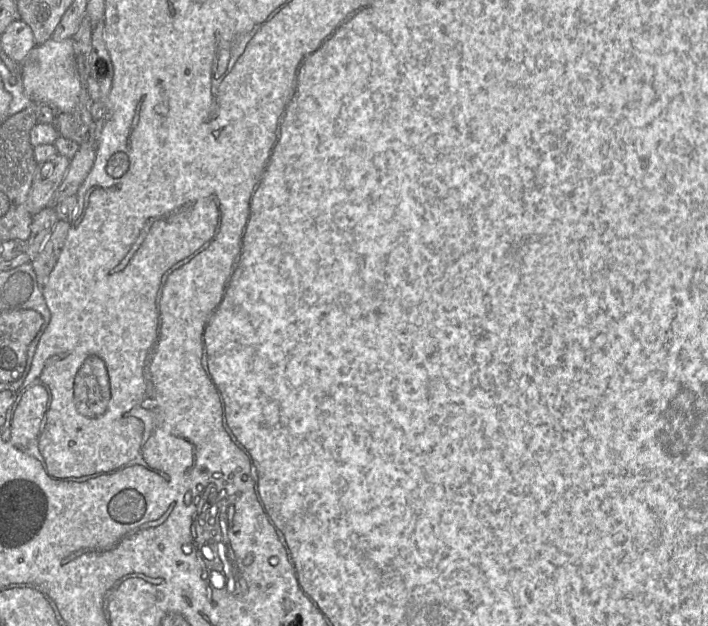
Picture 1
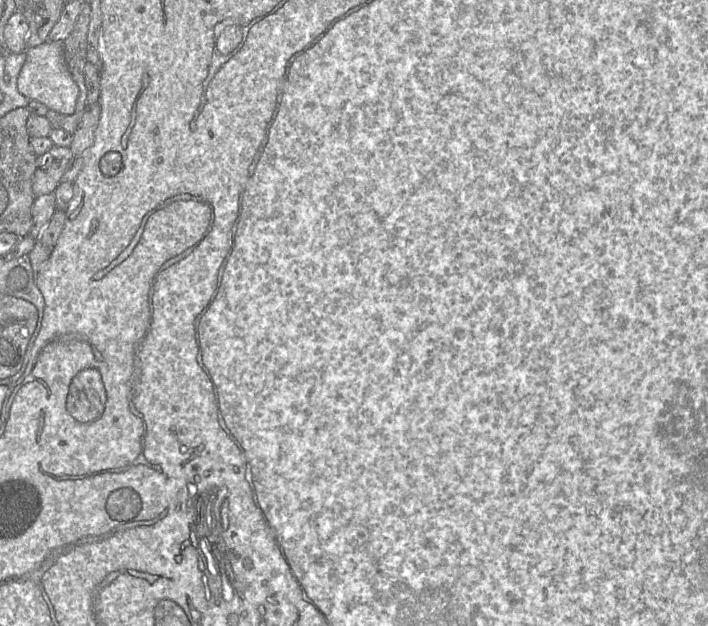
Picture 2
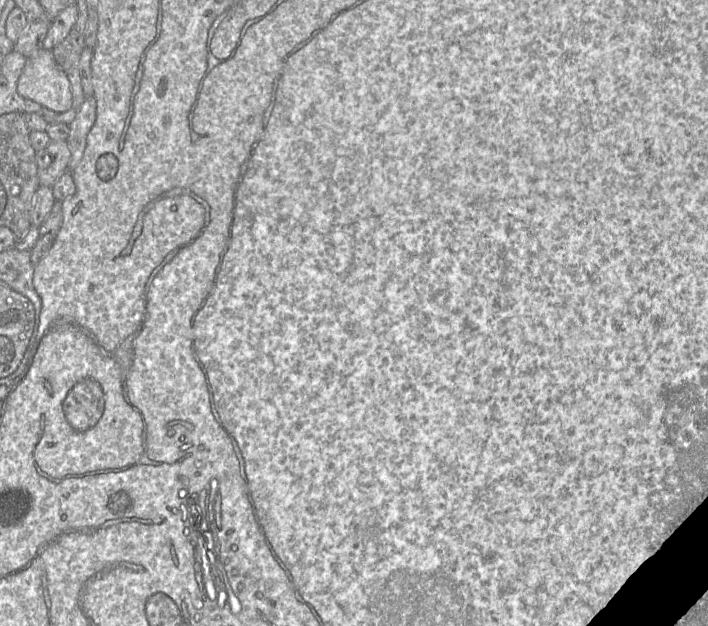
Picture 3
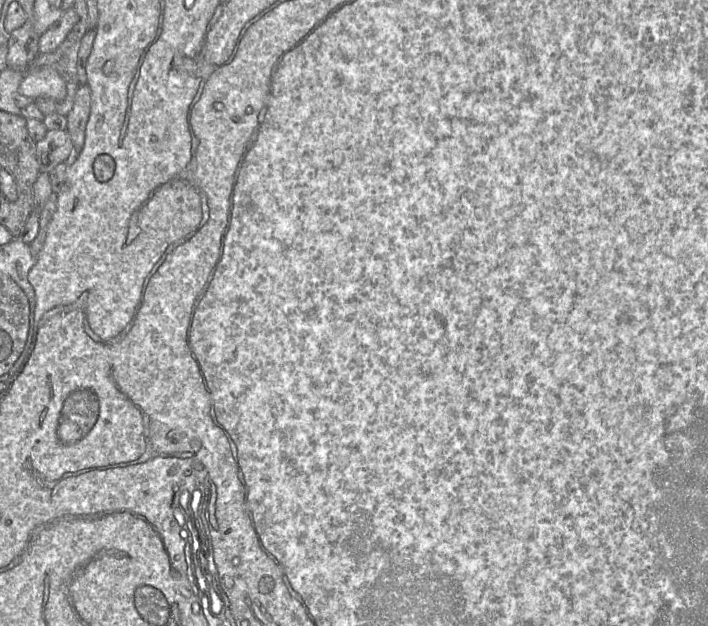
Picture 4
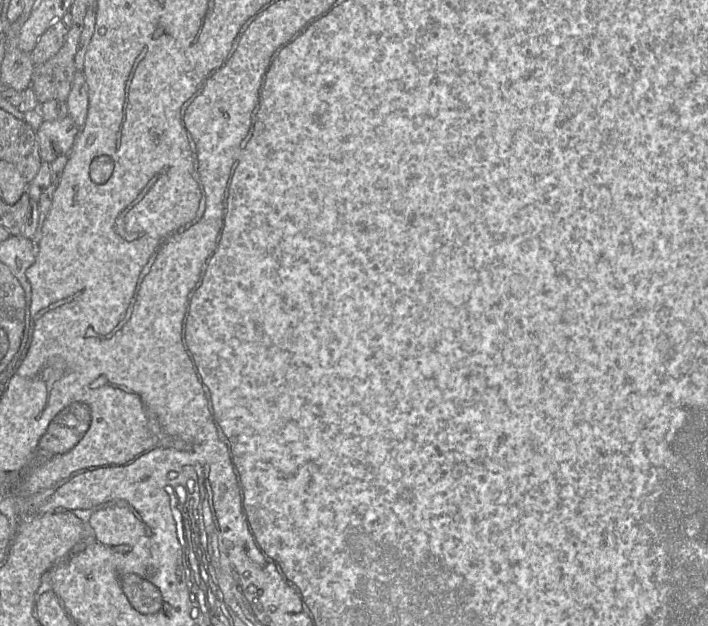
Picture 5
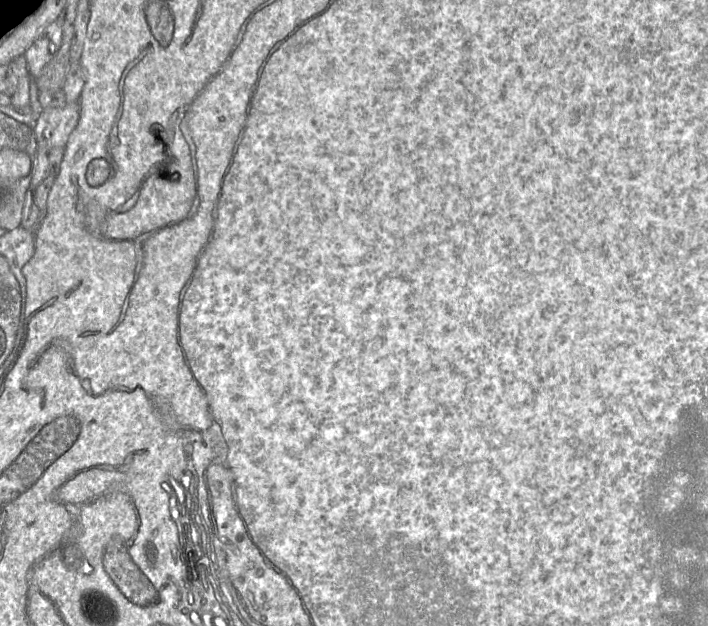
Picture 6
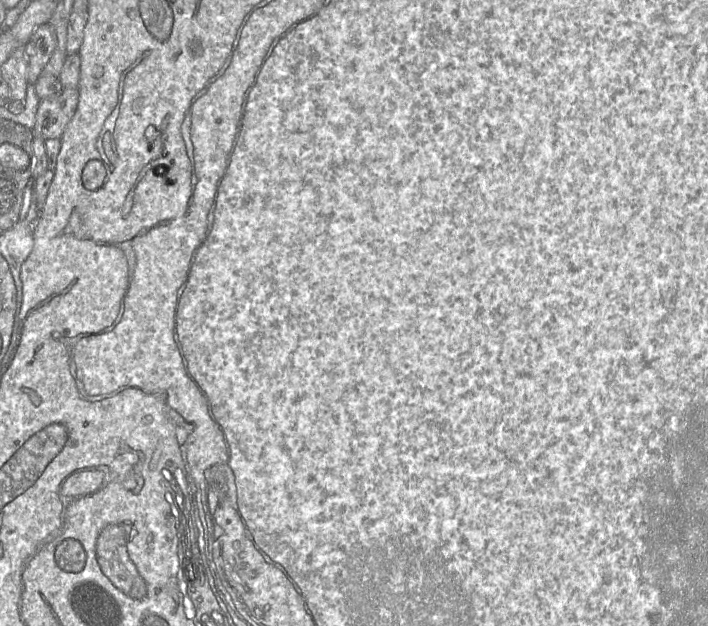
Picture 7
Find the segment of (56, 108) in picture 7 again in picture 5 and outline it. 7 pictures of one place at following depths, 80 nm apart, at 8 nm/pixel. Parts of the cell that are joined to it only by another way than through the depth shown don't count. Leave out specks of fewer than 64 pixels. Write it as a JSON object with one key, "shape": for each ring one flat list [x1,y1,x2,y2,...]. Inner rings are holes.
{"shape":[[69,115,62,120,44,120,36,132,41,160,50,164,59,156,68,156,78,133,79,128]]}

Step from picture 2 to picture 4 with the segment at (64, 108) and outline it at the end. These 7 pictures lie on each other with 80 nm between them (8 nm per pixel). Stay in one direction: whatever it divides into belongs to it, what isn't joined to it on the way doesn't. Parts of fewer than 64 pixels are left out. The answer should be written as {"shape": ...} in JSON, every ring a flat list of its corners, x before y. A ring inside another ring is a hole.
{"shape":[[31,65,24,73,18,92,33,99,47,97,60,101,65,98,67,89,64,79,56,70]]}

